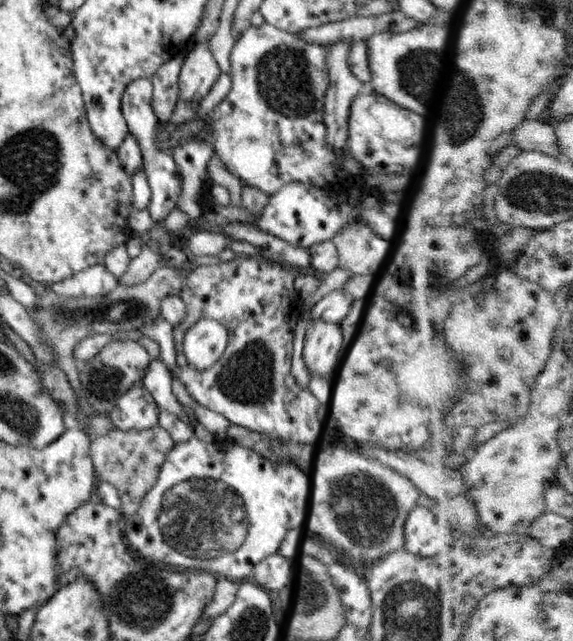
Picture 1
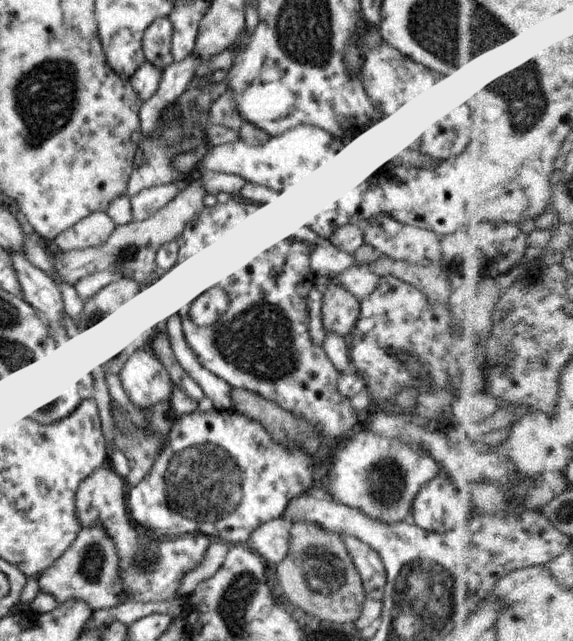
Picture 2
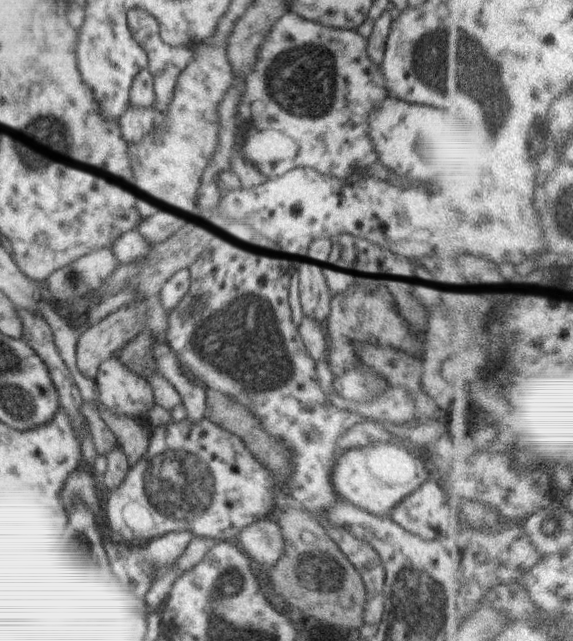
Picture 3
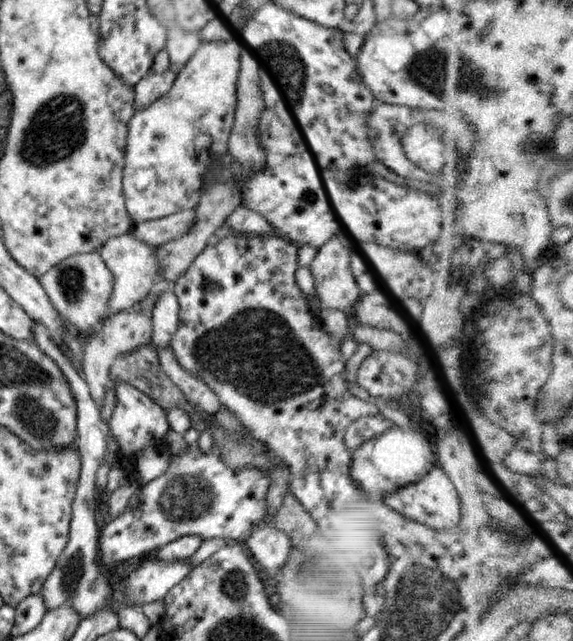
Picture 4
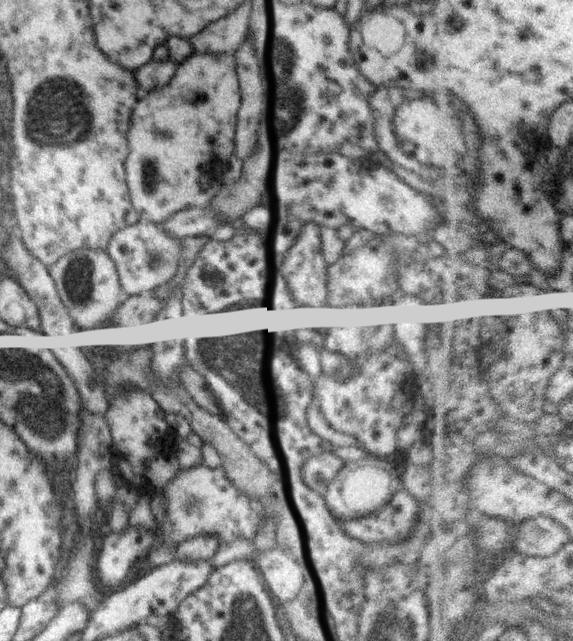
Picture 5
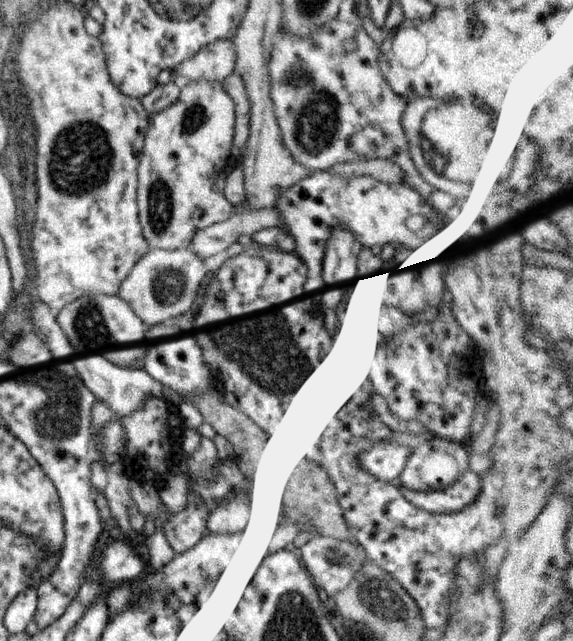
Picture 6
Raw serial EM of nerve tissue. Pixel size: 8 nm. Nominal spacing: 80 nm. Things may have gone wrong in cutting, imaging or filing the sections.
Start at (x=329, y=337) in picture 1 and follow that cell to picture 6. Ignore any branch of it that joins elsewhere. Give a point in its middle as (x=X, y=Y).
(x=340, y=264)

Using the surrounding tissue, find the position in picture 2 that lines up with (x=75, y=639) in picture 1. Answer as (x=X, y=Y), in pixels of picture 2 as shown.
(x=82, y=598)

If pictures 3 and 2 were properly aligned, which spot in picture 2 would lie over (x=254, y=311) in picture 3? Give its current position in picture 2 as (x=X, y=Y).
(x=269, y=314)

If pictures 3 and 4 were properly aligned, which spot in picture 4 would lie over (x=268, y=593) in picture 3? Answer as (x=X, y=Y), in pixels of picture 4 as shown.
(x=266, y=595)

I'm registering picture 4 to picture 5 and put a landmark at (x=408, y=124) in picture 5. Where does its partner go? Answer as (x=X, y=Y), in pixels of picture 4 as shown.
(x=413, y=138)

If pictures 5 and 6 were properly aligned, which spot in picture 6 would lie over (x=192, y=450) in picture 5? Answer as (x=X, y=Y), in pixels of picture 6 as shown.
(x=203, y=436)

